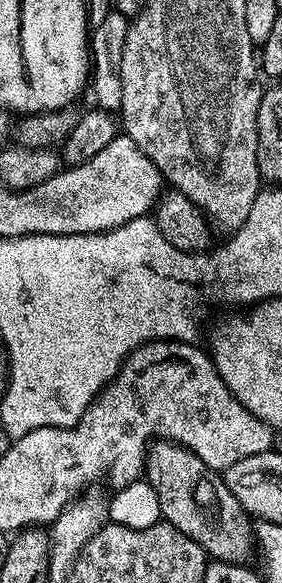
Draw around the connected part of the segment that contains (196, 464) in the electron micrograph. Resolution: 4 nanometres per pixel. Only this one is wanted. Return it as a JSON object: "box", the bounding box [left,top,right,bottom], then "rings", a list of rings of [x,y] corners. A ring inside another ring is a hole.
{"box":[144,439,256,565],"rings":[[[155,439],[146,449],[146,465],[144,468],[144,478],[152,485],[156,492],[156,498],[160,501],[160,513],[165,522],[170,523],[184,537],[192,537],[206,550],[207,556],[211,560],[220,563],[240,563],[243,565],[251,562],[250,558],[256,555],[256,529],[252,524],[251,516],[246,514],[246,510],[232,497],[232,491],[228,485],[224,485],[221,474],[204,465],[196,453],[192,453],[179,443],[172,443],[169,439]]]}

